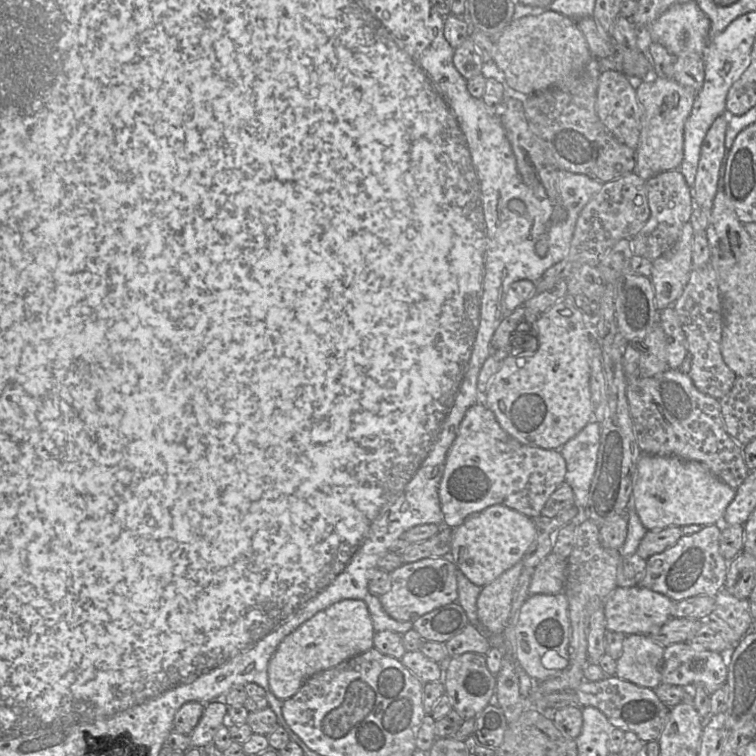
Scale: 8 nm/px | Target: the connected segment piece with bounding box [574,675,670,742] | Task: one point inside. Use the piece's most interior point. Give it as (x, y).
(629, 707)

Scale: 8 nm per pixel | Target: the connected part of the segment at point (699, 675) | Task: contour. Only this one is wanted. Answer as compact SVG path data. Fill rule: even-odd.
M688 642L664 648L661 683L682 687L702 685L709 695L722 687L728 673L727 655L694 649Z

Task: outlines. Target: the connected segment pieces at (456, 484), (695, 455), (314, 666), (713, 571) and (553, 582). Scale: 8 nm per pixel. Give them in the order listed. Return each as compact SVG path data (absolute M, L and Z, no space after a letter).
M480 400L466 411L446 458L439 485L443 526L455 528L468 516L494 504L505 505L530 518L539 516L550 495L565 481L566 471L566 462L559 450L522 444L500 426L495 414Z
M668 368L652 377L627 378L626 394L642 453L701 462L733 489L746 479L750 470L744 461L743 446L726 431L720 401L699 391L688 374Z
M344 599L332 604L301 624L280 643L268 665L270 691L282 701L292 697L314 674L374 647L374 634L368 607L363 600Z
M707 525L699 532L682 535L663 552L650 556L639 586L669 597L674 602L692 596L715 596L724 587L728 561L720 553L721 531L716 525Z
M554 552L549 553L535 568L529 585L529 596L557 594L564 591L567 575L567 559Z

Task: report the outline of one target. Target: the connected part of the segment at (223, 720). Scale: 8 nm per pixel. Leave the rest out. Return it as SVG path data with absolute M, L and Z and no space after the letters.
M222 699L204 705L203 713L192 732L188 735L191 748L201 748L211 744L216 731L227 723L227 705Z

